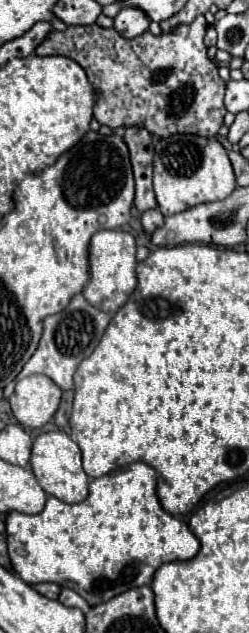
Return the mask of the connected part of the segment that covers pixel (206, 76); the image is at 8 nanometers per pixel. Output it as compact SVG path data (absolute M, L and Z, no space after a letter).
M198 16L192 24L178 26L172 34L152 36L150 32L144 32L132 40L122 38L114 28L100 28L98 24L68 26L64 32L52 30L36 48L36 54L38 56L60 54L60 56L76 60L84 68L96 92L94 118L100 124L106 124L110 128L144 126L150 134L160 136L160 138L168 138L178 132L214 138L226 114L226 108L224 108L226 82L218 76L218 66L214 66L206 56L206 50L208 50L204 44L206 26L208 24L204 16Z

